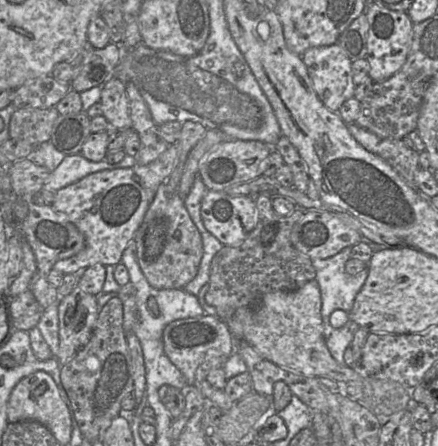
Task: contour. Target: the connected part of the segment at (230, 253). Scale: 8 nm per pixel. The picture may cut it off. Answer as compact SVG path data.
M263 195L254 198L258 213L256 227L242 245L223 246L211 260L204 300L217 310L217 317L223 321L229 321L238 308L256 305L266 293L294 291L316 278L312 260L298 251L291 240L294 225L308 210L296 208L291 215L280 216L274 211L271 199Z

